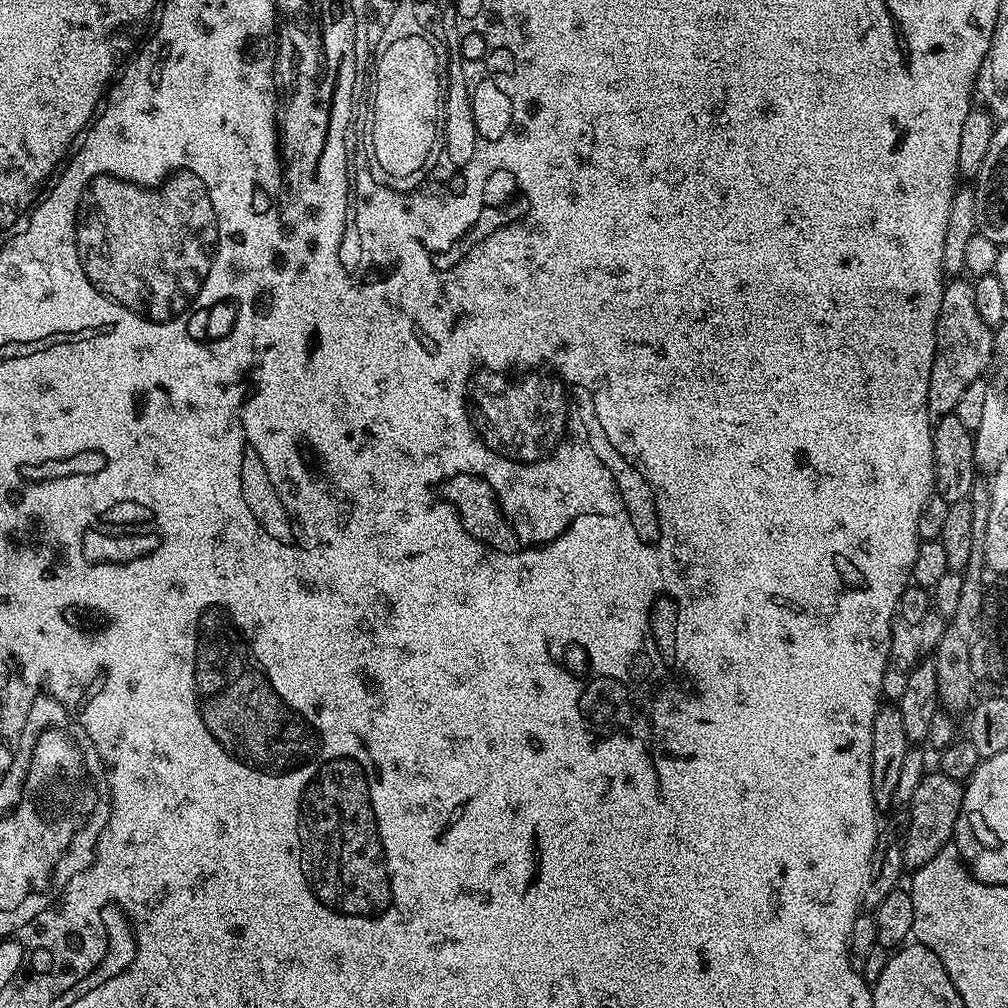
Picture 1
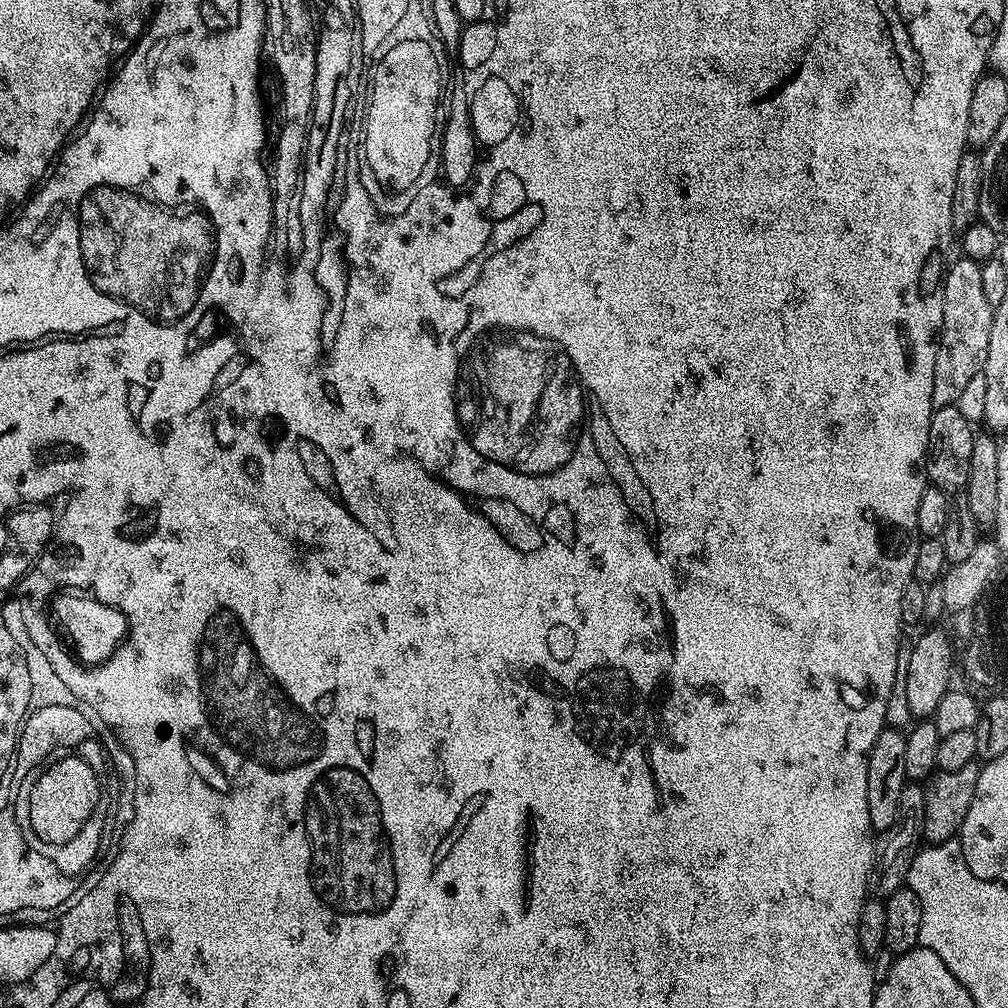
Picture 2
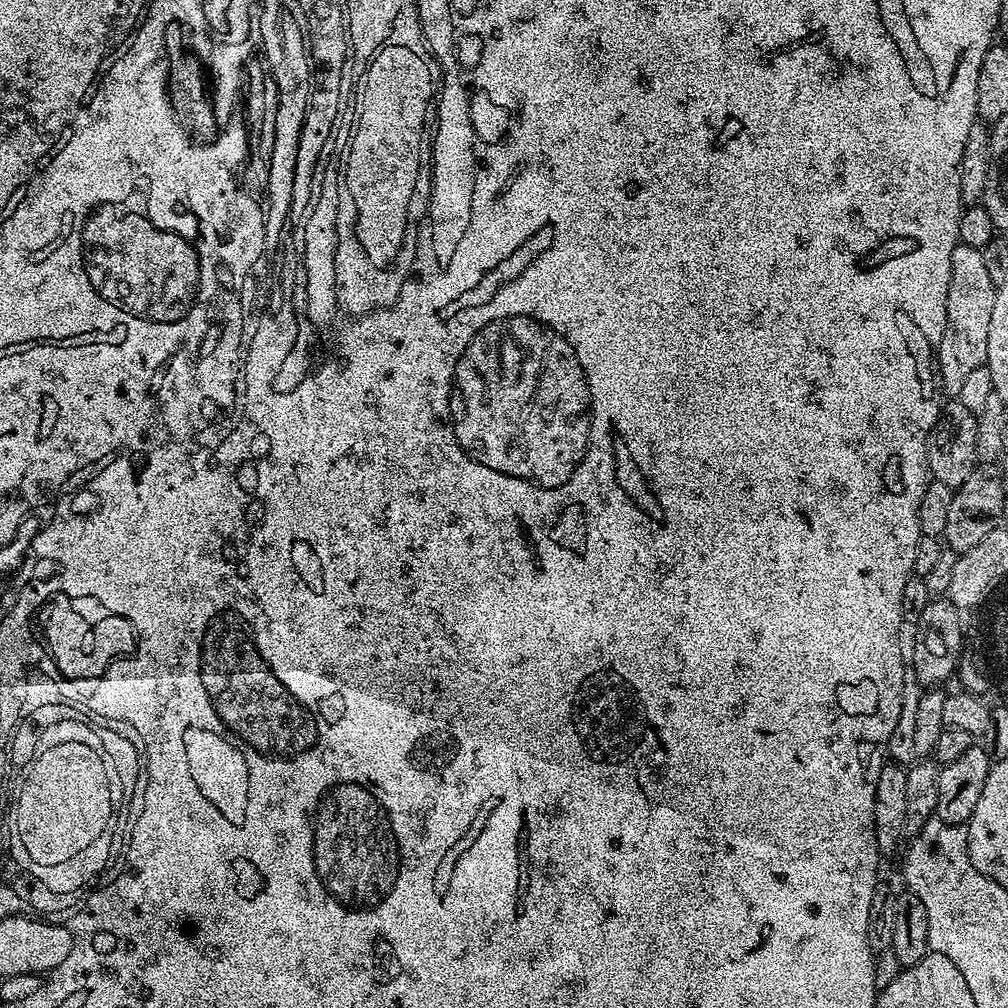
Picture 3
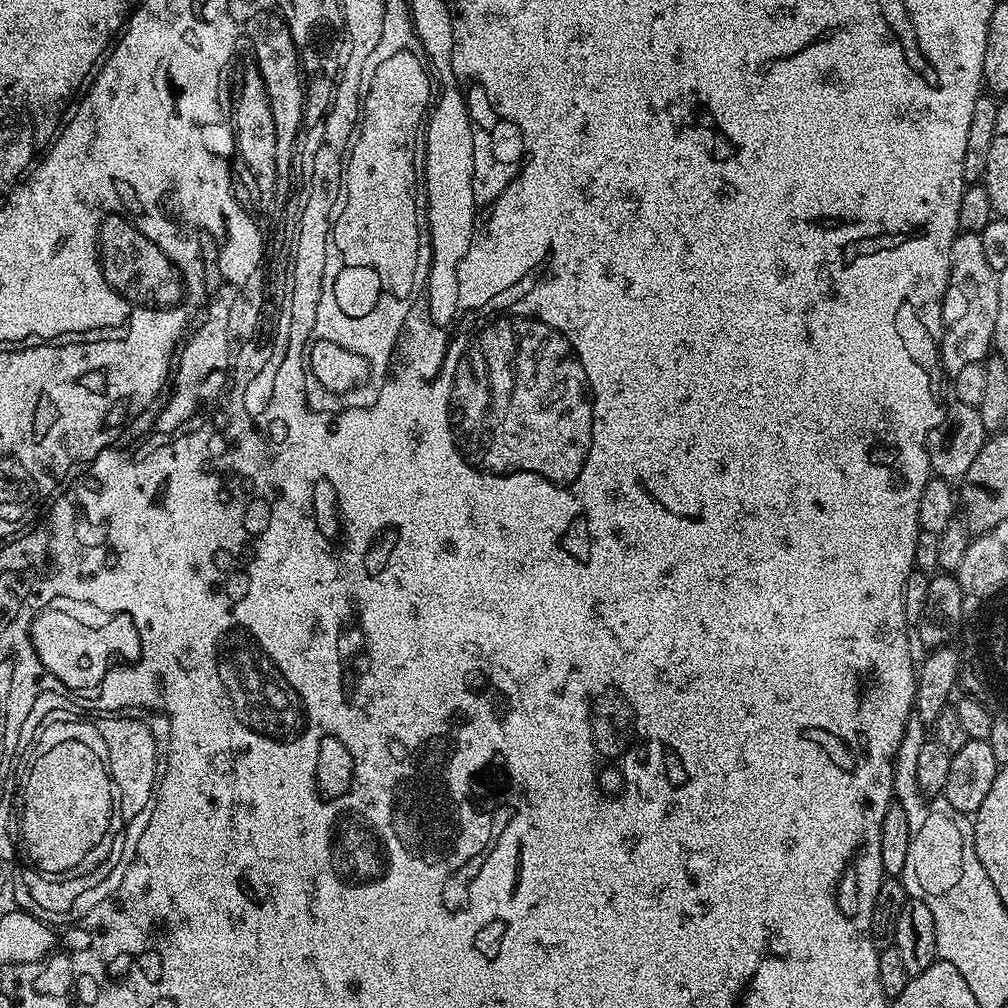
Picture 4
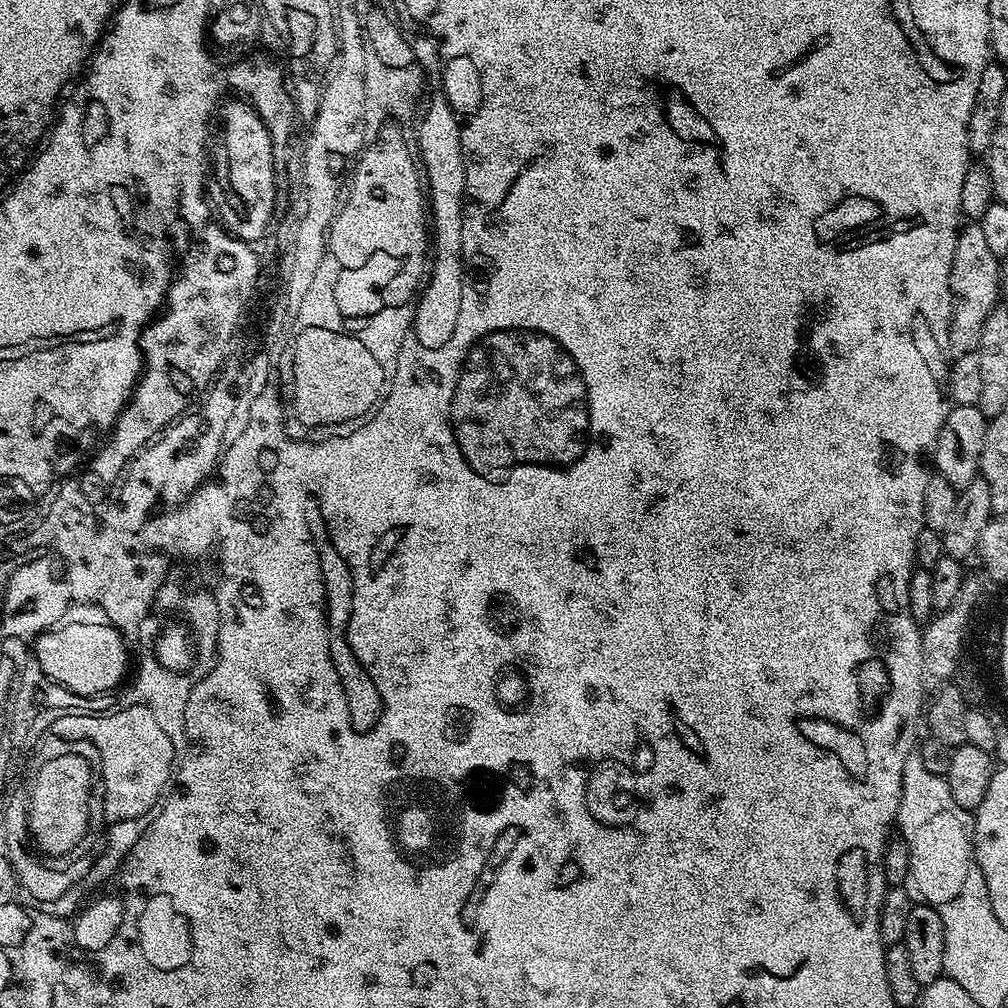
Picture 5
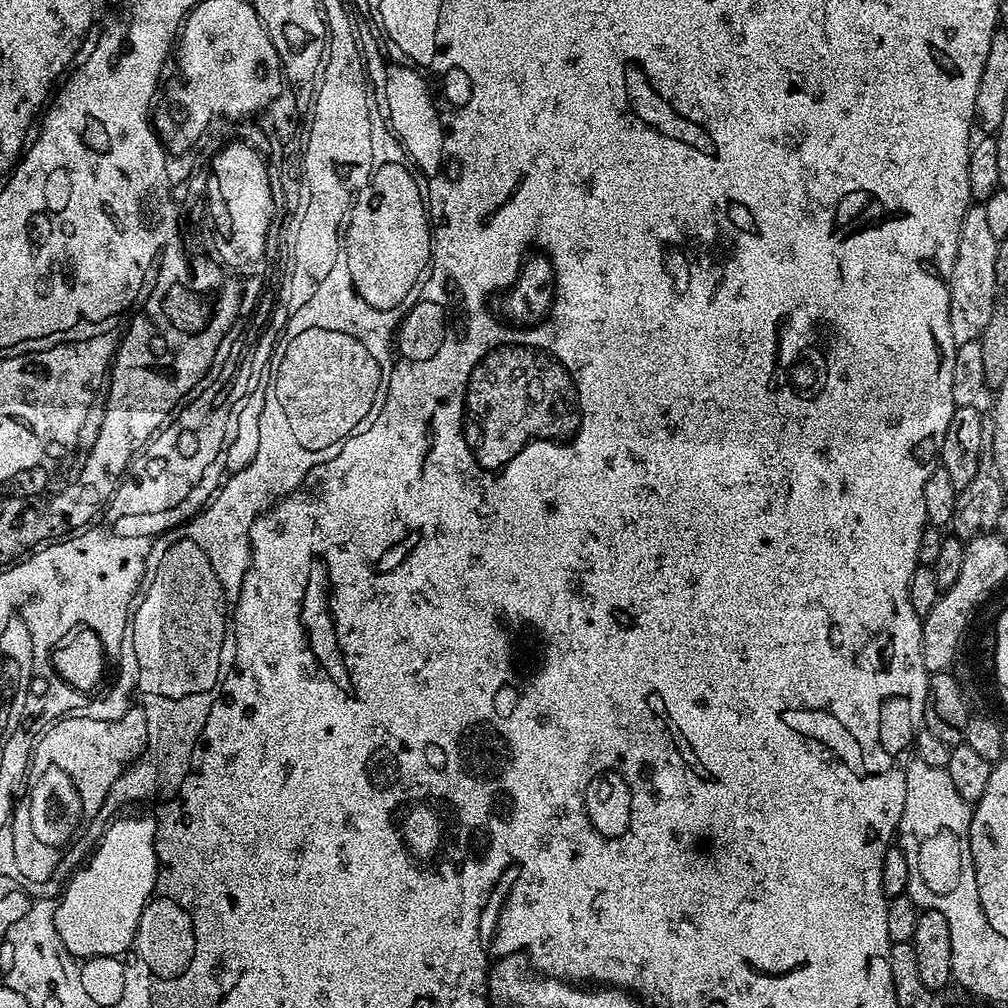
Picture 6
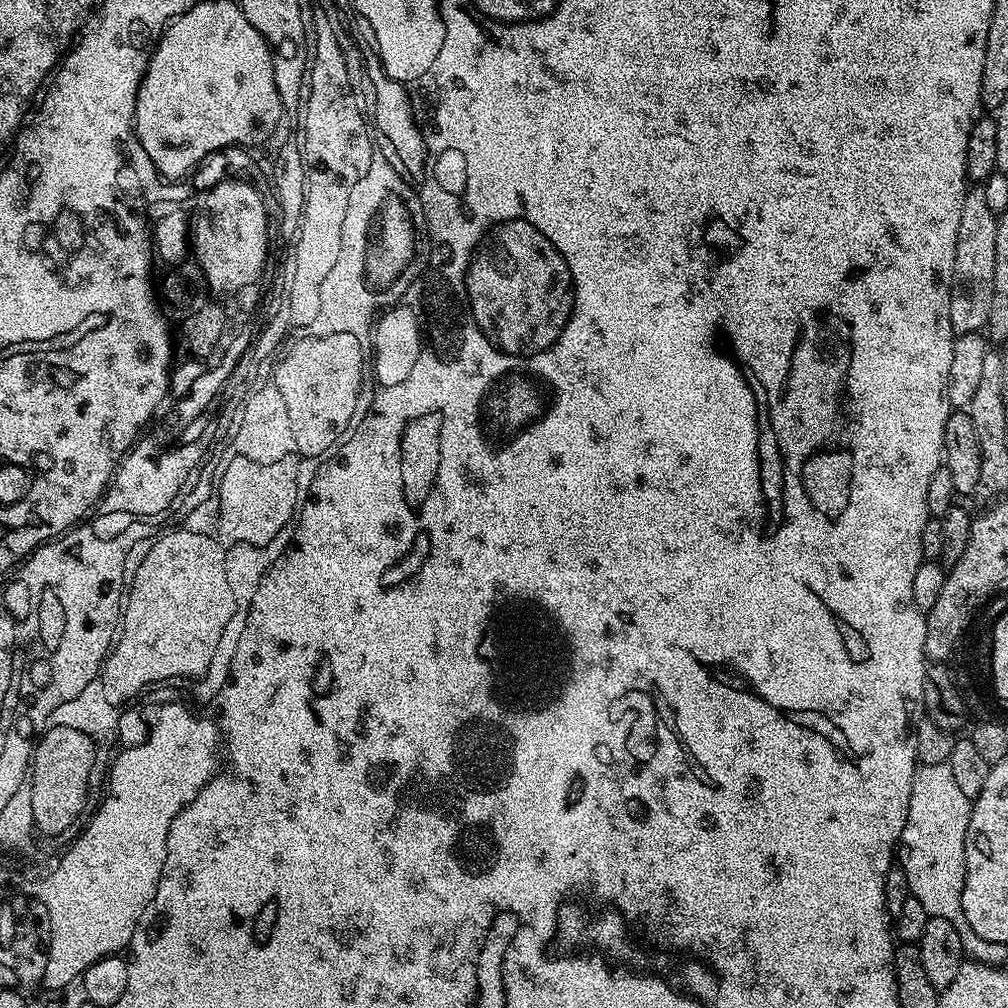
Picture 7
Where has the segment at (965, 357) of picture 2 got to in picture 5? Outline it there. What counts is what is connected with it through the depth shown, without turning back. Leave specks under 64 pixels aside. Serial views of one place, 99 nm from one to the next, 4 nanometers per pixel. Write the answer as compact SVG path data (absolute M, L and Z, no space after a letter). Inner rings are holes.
M968 222L956 233L954 246L954 262L950 274L952 287L952 320L948 323L947 347L953 348L956 356L976 351L978 338L982 338L982 326L986 326L986 318L997 307L1000 296L1000 264L994 254L990 254L990 246L986 246L986 238L982 235L979 222Z

